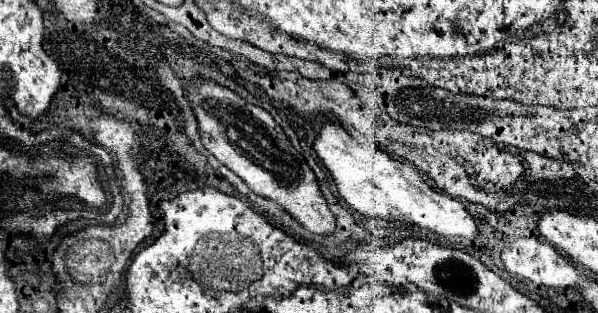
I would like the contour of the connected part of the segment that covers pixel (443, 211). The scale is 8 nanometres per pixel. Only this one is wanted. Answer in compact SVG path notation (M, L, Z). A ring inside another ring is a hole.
M323 122L321 130L315 136L313 148L317 156L323 160L325 168L331 172L339 194L343 200L357 212L385 218L385 220L401 220L433 230L441 236L475 236L477 226L463 204L451 198L445 192L433 190L423 178L419 178L417 170L401 160L391 158L383 150L379 150L373 142L357 142L353 140L343 126L335 122Z

